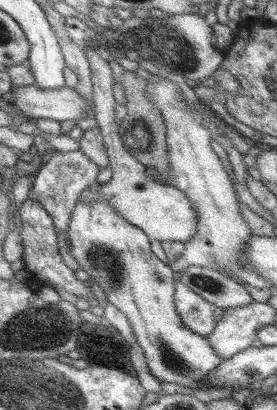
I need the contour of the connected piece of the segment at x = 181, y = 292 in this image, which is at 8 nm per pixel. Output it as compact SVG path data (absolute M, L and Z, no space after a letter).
M175 280L175 294L173 295L175 310L182 323L202 337L212 333L218 320L224 315L225 310L212 305L207 299L192 291L182 280Z

